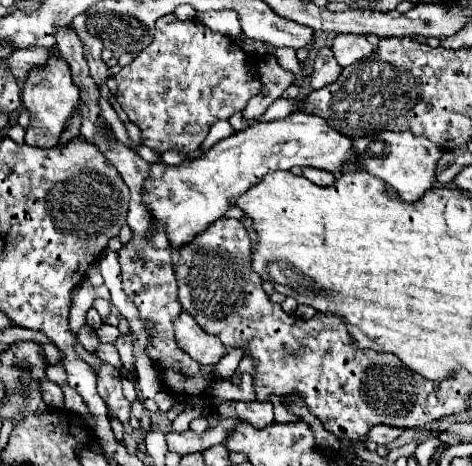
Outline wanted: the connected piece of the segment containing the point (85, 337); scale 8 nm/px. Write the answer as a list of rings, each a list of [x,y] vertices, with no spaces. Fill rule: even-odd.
[[[88,325],[83,326],[76,337],[81,345],[89,352],[95,352],[100,343],[96,331]]]

